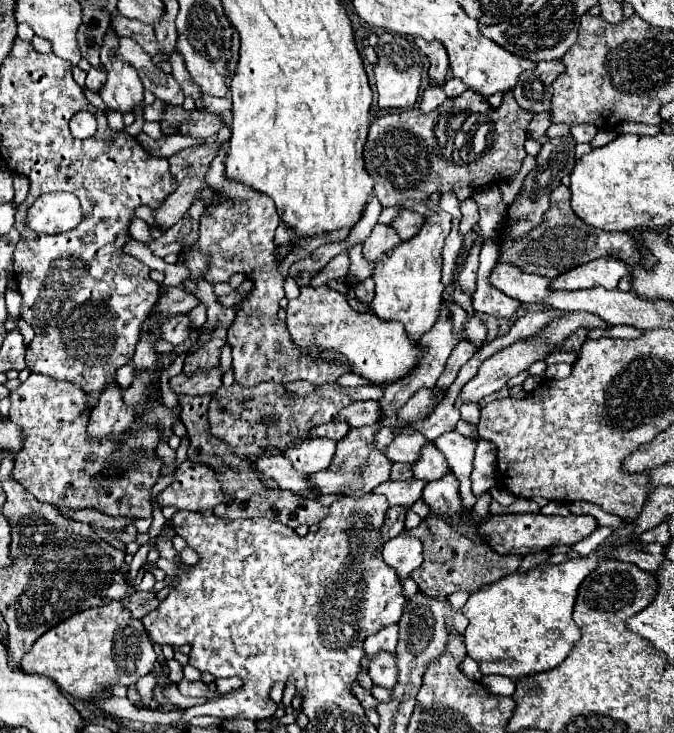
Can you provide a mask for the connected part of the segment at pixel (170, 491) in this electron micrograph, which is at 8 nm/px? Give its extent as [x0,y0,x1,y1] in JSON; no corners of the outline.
[157,462,223,510]

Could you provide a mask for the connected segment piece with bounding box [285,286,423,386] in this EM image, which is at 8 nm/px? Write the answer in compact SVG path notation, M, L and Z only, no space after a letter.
M327 286L301 288L299 298L291 300L287 306L287 328L293 336L293 342L301 348L319 348L319 350L337 350L341 352L355 374L369 378L381 386L387 386L395 380L405 378L419 364L423 354L421 344L413 342L401 324L381 322L373 312L355 312L351 310L347 298Z

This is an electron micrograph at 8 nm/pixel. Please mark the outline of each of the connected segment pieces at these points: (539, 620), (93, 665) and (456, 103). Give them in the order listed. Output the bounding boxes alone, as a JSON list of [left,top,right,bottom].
[[461,548,611,678],[21,602,157,702],[363,90,531,208]]

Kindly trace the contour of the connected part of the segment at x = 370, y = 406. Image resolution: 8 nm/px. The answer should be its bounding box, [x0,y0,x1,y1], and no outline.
[333,400,381,428]

